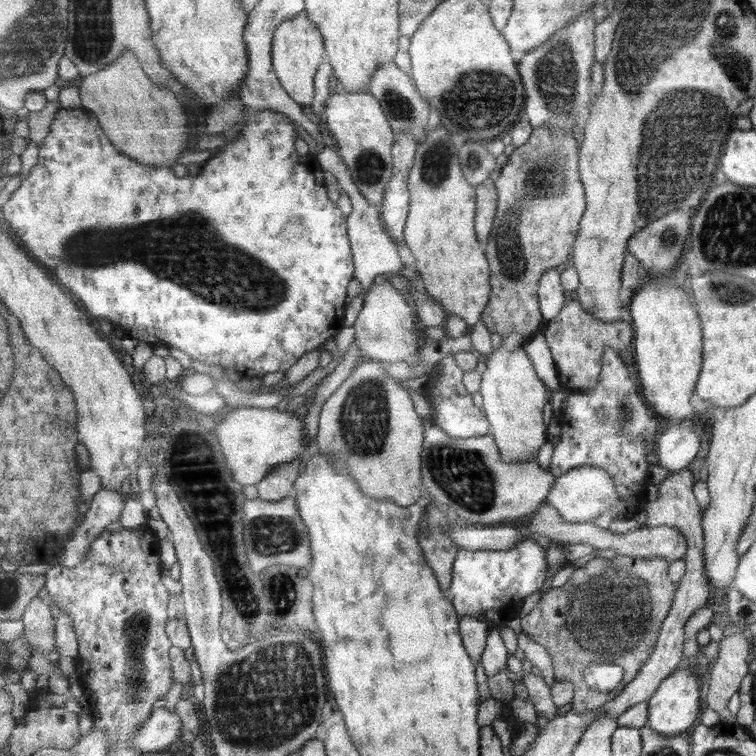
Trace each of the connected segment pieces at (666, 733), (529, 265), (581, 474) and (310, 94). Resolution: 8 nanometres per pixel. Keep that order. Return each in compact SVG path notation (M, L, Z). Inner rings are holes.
M684 664L684 669L674 670L657 686L649 701L645 703L648 726L653 732L657 732L661 738L673 738L673 736L683 735L688 730L699 714L698 684L692 667L688 668Z
M541 126L540 129L536 129L532 133L531 138L527 141L527 144L516 147L507 163L500 169L500 176L495 181L498 191L498 212L496 216L496 227L490 234L489 242L485 247L485 255L488 256L490 263L490 269L492 270L492 277L490 282L492 283L492 293L490 294L490 303L483 313L482 320L487 326L490 333L496 333L502 338L507 339L511 333L519 333L525 336L527 342L533 338L533 336L539 333L539 326L541 326L542 310L540 309L540 295L538 290L540 289L540 280L544 276L545 272L555 269L560 264L567 264L571 252L573 252L575 241L580 234L580 223L584 218L584 212L588 206L588 200L586 199L586 192L584 188L584 182L580 177L580 141L576 138L575 134L568 134L567 130L563 129L551 129L550 126Z
M578 467L557 478L547 502L557 507L567 522L585 523L597 518L610 506L615 506L620 502L620 495L617 494L612 479L603 470L593 467Z
M307 10L291 20L282 22L277 27L272 46L274 69L284 89L292 95L293 100L301 103L307 109L314 101L316 95L315 75L319 66L323 64L325 55L324 34L320 31L320 27L309 18Z

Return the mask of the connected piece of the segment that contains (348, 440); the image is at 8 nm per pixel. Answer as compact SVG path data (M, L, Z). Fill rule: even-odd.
M363 359L323 405L315 445L316 450L326 457L341 457L346 462L345 468L357 479L366 495L406 507L415 505L427 491L421 472L424 440L424 422L407 387L401 386L399 380L390 376L379 360Z

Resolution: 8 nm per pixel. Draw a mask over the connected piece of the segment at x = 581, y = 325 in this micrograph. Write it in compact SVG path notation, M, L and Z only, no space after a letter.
M568 298L561 314L547 321L543 334L557 363L562 391L569 393L595 386L600 373L603 347L618 351L627 348L632 339L632 328L627 319L624 322L602 322L591 316L578 300Z

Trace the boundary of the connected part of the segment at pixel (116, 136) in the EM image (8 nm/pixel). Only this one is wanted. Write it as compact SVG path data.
M128 50L110 66L83 76L80 84L82 106L100 119L117 150L125 150L137 162L149 166L173 166L189 146L189 118L177 92L149 80L137 55Z

